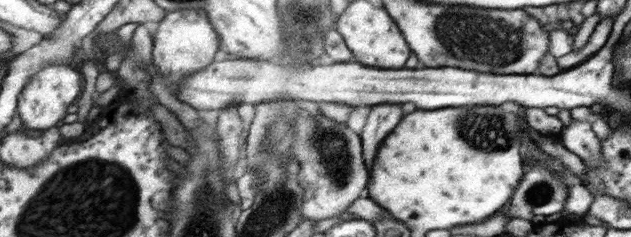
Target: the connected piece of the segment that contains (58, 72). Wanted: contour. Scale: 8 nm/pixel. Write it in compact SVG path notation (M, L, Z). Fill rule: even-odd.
M50 65L38 71L24 87L19 101L19 115L24 127L48 130L56 127L66 115L68 107L77 103L82 93L82 75L67 65Z

